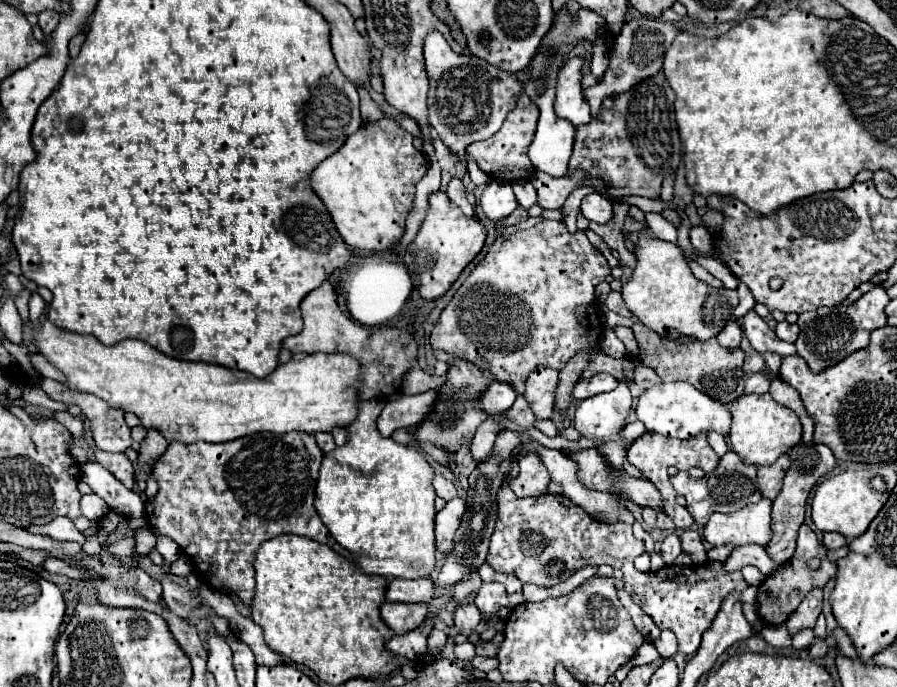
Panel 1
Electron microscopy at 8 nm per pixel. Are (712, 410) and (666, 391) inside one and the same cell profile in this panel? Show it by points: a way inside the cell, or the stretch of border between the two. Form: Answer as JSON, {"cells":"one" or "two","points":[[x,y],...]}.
{"cells":"one","points":[[705,406]]}

